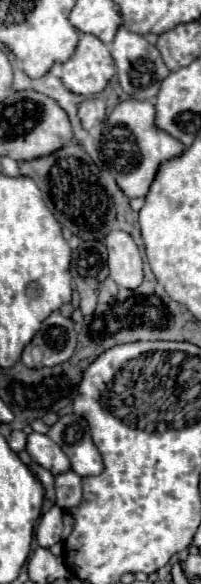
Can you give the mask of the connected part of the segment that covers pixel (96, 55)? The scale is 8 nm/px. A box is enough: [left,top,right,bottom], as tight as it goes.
[62,35,114,97]

